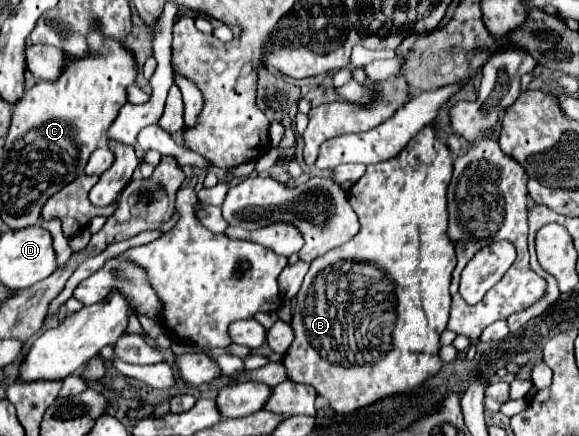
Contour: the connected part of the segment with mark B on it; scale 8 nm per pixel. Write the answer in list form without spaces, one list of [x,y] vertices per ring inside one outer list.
[[[424,127],[396,157],[368,165],[364,177],[352,185],[350,203],[358,213],[360,233],[346,245],[310,263],[302,289],[296,295],[294,343],[284,357],[284,367],[292,381],[312,385],[326,397],[336,413],[350,413],[380,397],[416,389],[428,373],[436,373],[442,367],[438,341],[448,323],[448,287],[456,265],[456,253],[448,235],[444,235],[448,227],[446,187],[450,177],[452,157],[446,143],[436,139],[432,127]]]

